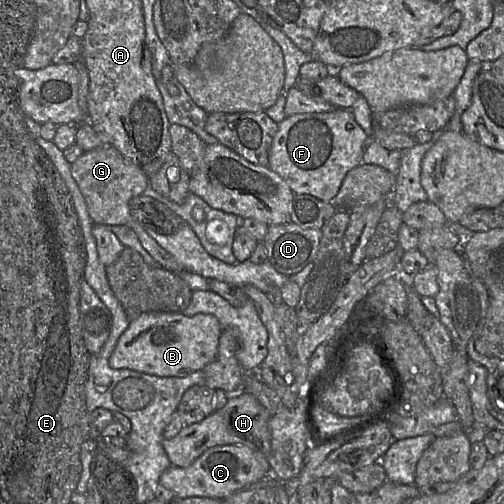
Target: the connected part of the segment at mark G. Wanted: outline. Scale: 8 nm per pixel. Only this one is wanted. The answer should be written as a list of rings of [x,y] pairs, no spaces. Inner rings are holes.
[[[106,145],[103,148],[84,152],[71,164],[71,175],[85,200],[88,213],[94,224],[123,225],[131,228],[136,233],[142,246],[161,268],[175,274],[185,270],[170,253],[147,233],[130,213],[130,200],[143,195],[150,185],[150,178],[137,165],[123,156],[116,148]]]

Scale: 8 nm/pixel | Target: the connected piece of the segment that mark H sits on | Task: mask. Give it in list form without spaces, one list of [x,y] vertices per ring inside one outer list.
[[[240,391],[232,395],[227,404],[201,422],[185,426],[174,438],[164,439],[163,447],[171,465],[189,467],[206,450],[221,445],[244,445],[268,457],[271,453],[271,432],[267,409],[251,394]]]

